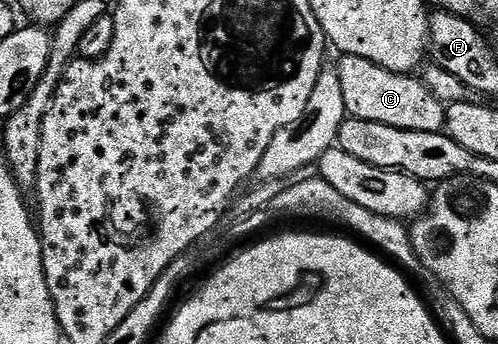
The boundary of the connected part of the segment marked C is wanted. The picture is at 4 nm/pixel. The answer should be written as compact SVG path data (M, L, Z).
M343 56L342 62L336 65L338 74L340 75L340 87L344 91L344 107L347 114L351 117L359 117L360 119L368 119L372 123L388 123L388 127L400 127L408 131L428 131L429 133L441 133L446 128L446 106L442 104L440 99L436 99L436 95L432 95L432 91L428 91L428 87L417 76L407 75L405 73L393 73L384 67L380 67L376 63L372 63L363 57Z

